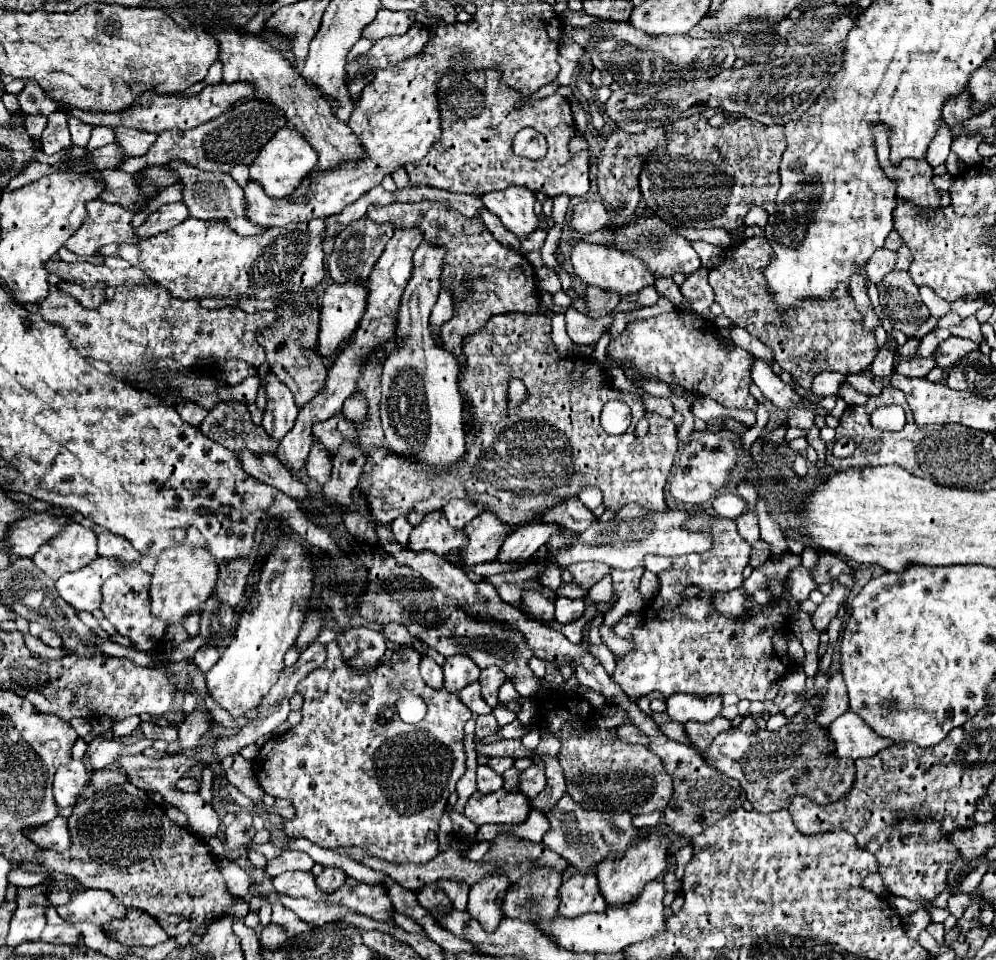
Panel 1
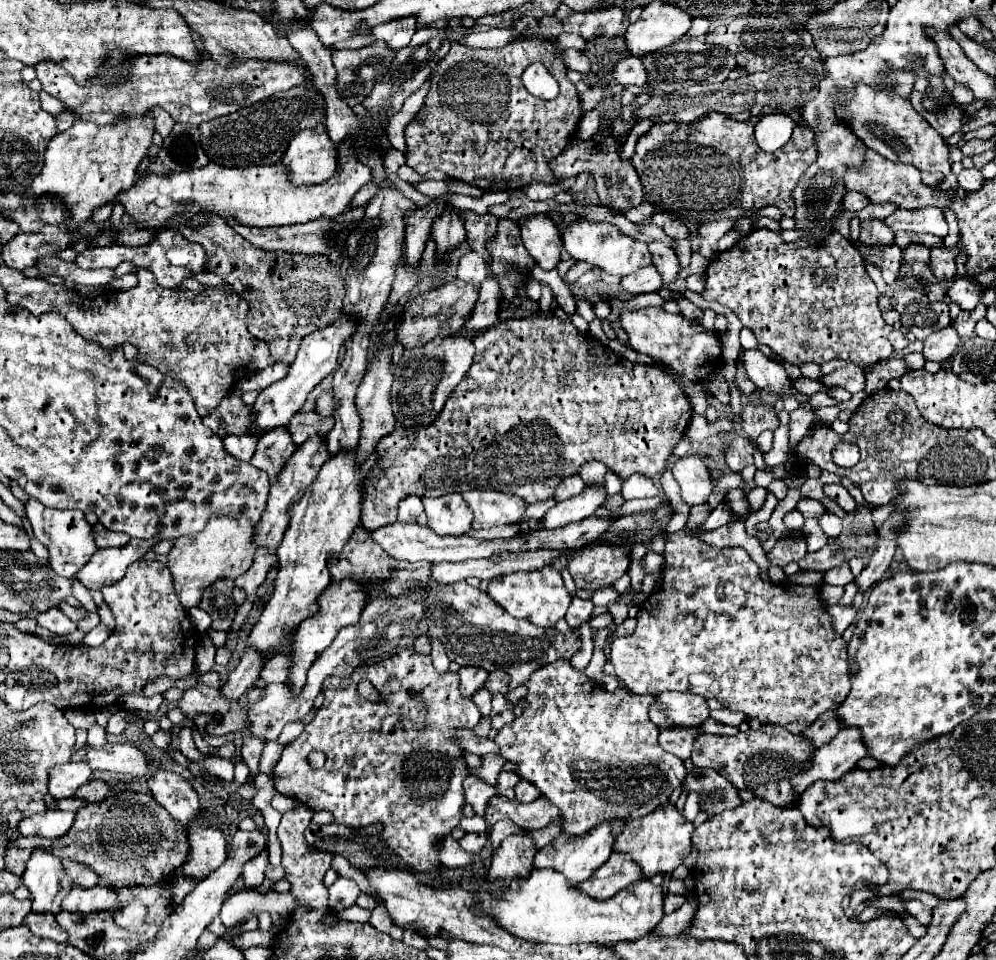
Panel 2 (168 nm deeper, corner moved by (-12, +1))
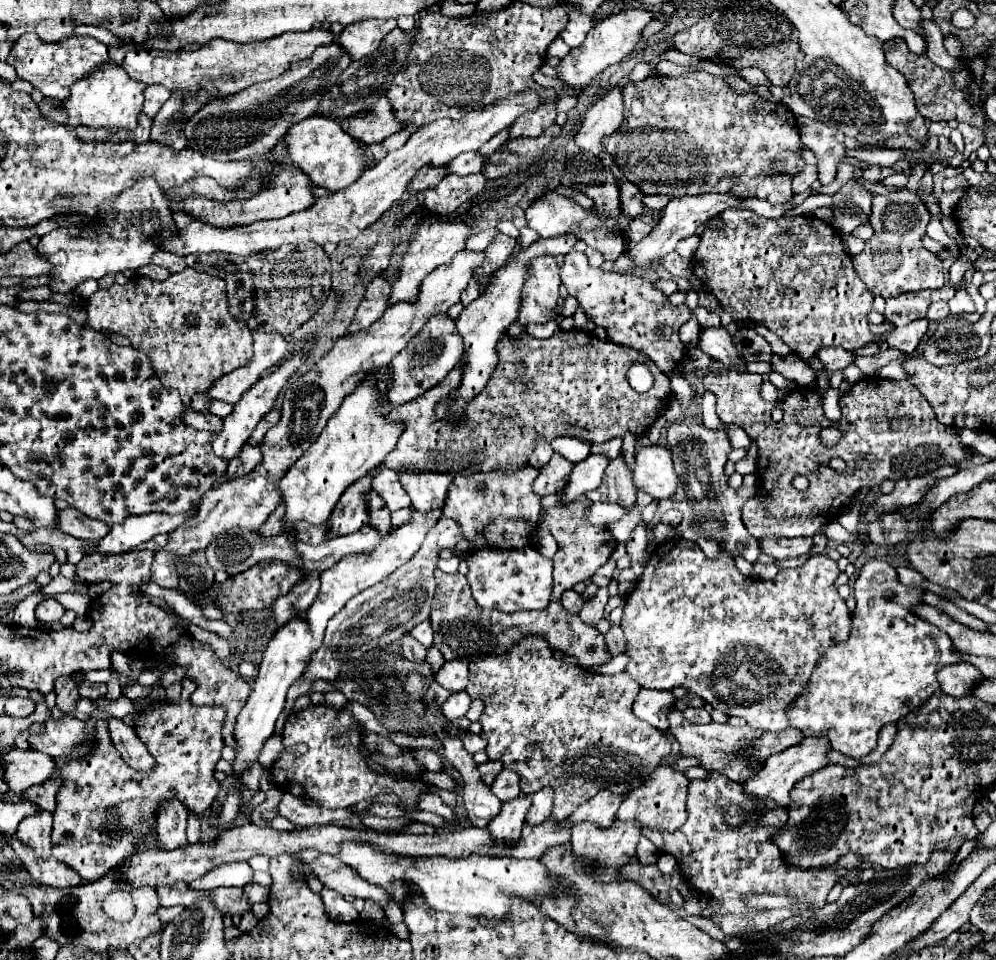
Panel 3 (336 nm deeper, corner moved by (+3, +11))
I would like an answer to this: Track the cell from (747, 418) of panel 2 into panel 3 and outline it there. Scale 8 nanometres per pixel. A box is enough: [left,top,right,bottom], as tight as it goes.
[702,369,970,537]

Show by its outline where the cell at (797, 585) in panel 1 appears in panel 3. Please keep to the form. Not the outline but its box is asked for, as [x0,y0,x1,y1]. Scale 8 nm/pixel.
[660,417,762,563]

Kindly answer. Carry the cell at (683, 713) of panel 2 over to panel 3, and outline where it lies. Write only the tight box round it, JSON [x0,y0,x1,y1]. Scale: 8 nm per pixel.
[632,689,674,731]

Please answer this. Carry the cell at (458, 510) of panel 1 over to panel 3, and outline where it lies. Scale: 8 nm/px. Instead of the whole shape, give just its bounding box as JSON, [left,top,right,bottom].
[444,465,552,613]

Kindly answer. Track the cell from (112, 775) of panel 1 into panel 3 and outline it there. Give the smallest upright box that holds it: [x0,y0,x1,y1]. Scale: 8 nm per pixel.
[22,779,58,811]

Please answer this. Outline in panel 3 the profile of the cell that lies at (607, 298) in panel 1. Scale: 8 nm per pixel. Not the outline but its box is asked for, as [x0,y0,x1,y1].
[628,191,746,269]

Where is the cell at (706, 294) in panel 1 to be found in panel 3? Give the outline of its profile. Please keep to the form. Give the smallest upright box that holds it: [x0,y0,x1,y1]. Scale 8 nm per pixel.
[680,315,700,347]

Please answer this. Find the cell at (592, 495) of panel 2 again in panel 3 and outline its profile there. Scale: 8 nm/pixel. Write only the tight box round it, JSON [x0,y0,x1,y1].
[564,453,610,503]

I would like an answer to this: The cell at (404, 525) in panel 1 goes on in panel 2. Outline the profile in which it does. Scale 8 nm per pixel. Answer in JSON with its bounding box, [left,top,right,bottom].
[397,495,423,523]

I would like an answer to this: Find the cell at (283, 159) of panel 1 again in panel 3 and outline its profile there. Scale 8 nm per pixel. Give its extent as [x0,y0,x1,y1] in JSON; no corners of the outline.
[284,117,366,193]

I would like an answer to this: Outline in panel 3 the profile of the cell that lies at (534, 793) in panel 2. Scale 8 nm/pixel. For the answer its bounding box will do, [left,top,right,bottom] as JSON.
[490,769,520,801]

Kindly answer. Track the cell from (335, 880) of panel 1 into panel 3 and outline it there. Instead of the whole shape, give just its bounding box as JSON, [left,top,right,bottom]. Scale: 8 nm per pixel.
[322,887,358,923]

